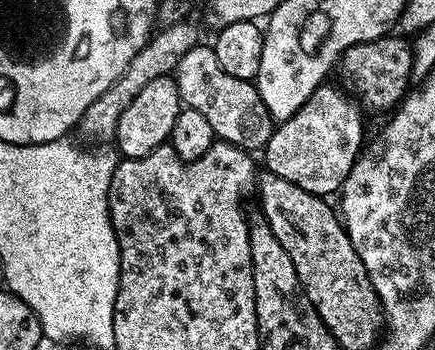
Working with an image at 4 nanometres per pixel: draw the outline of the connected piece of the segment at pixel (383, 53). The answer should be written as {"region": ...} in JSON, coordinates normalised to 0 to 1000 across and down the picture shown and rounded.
{"region":[[[899,94],[864,117],[809,129],[786,154],[782,203],[786,191],[789,231],[784,234],[802,251],[811,280],[834,309],[853,306],[860,317],[887,317],[894,306],[908,309],[936,269],[933,246],[952,214],[952,137],[940,109],[913,111],[910,100]]]}

